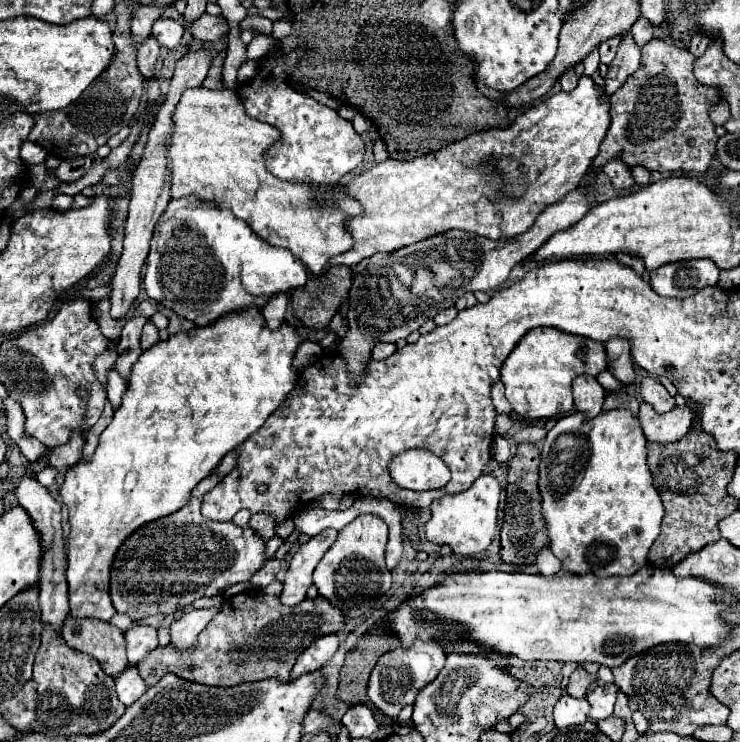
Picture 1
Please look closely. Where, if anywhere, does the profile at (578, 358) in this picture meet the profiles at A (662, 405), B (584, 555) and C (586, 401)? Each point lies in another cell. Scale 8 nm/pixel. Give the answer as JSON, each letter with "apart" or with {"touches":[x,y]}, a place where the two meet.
{"A":"apart","B":{"touches":[566,414]},"C":{"touches":[571,387]}}

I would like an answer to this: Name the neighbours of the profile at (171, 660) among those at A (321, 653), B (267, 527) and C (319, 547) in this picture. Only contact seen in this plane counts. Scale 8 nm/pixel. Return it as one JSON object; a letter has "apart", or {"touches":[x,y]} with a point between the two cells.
{"A":{"touches":[306,648]},"B":"apart","C":{"touches":[286,604]}}

